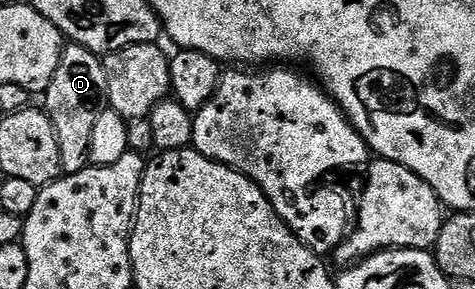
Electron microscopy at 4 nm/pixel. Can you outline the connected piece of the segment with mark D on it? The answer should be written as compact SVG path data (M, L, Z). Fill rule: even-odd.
M67 44L60 55L56 75L48 83L44 94L44 108L56 127L56 139L60 139L60 163L63 174L79 173L90 165L92 130L96 124L96 115L107 108L106 66L103 58L84 45Z

